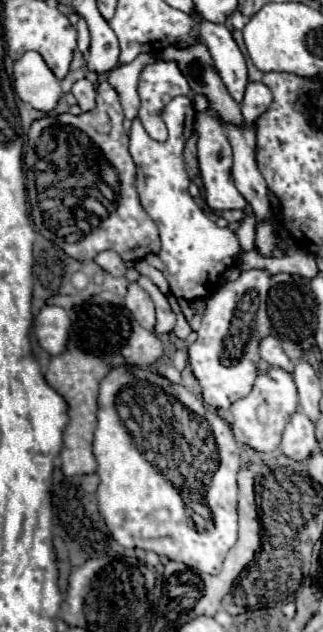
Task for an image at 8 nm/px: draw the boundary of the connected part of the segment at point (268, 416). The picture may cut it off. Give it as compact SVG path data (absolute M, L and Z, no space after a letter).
M270 367L266 373L260 373L256 377L256 383L254 383L254 389L250 391L250 395L246 395L244 399L230 405L230 411L234 415L232 431L234 431L234 437L238 443L248 445L250 449L262 451L262 453L270 453L270 451L278 449L282 431L284 431L290 415L294 415L298 411L298 393L296 393L292 375L280 367Z

